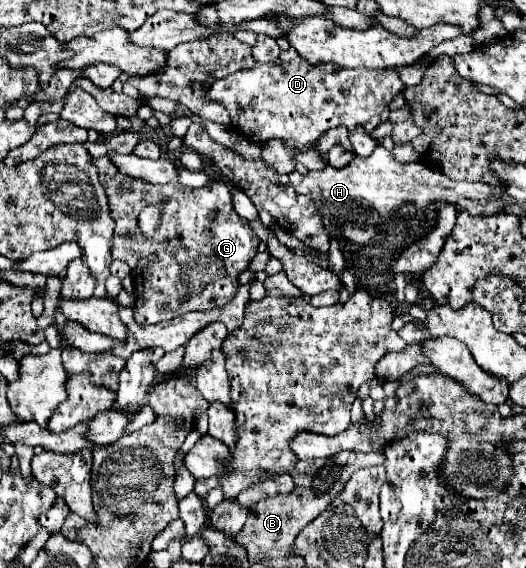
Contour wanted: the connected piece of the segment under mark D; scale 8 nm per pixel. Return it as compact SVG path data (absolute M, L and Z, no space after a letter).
M290 47L288 51L280 51L278 59L272 63L254 65L254 69L242 69L226 79L214 81L214 85L210 85L206 91L206 97L210 97L210 101L222 103L232 117L232 127L252 143L266 143L268 139L276 137L282 139L286 147L308 151L310 145L314 145L326 129L344 125L352 133L355 154L366 157L378 143L364 131L362 123L374 115L380 115L390 105L392 97L404 87L406 85L400 81L398 71L394 69L338 69L338 65L310 65L306 59L294 53L294 47Z

